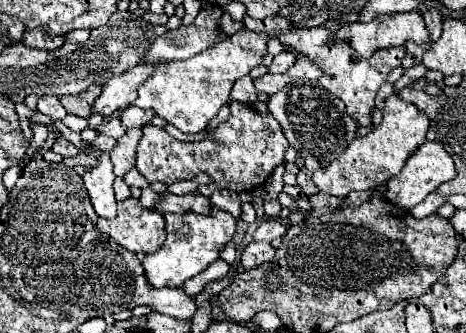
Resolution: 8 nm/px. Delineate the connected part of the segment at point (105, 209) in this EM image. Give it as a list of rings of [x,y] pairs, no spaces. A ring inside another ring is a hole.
[[[108,152],[98,158],[98,166],[94,166],[92,170],[88,170],[82,176],[90,202],[96,210],[96,214],[102,218],[114,218],[114,214],[116,214],[116,198],[114,198],[114,190],[112,190],[114,178],[116,176],[114,176],[114,168],[112,168]]]

